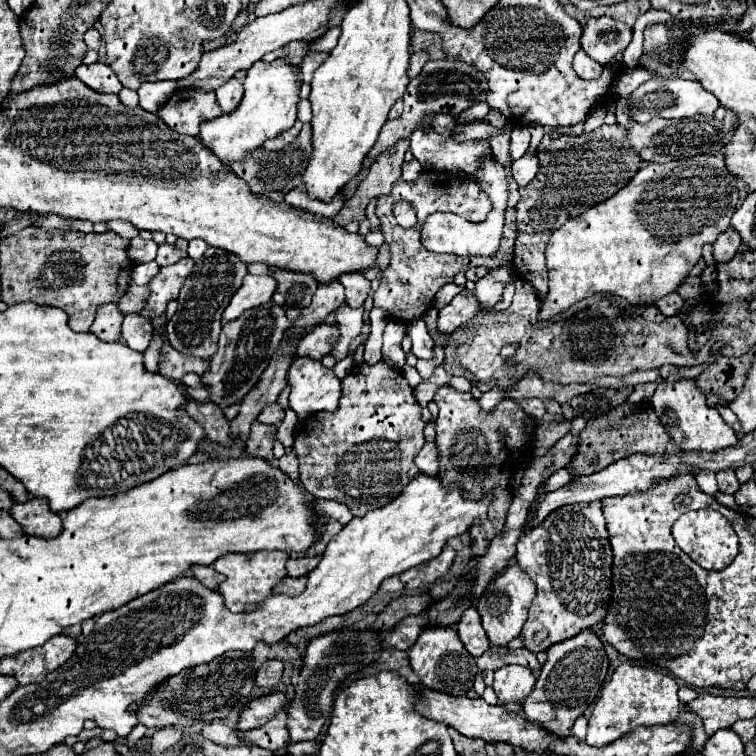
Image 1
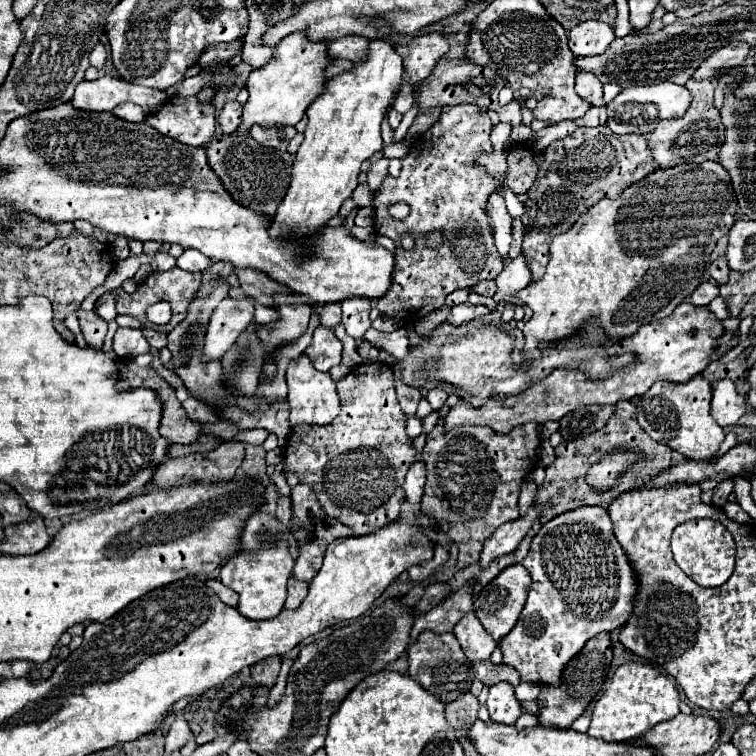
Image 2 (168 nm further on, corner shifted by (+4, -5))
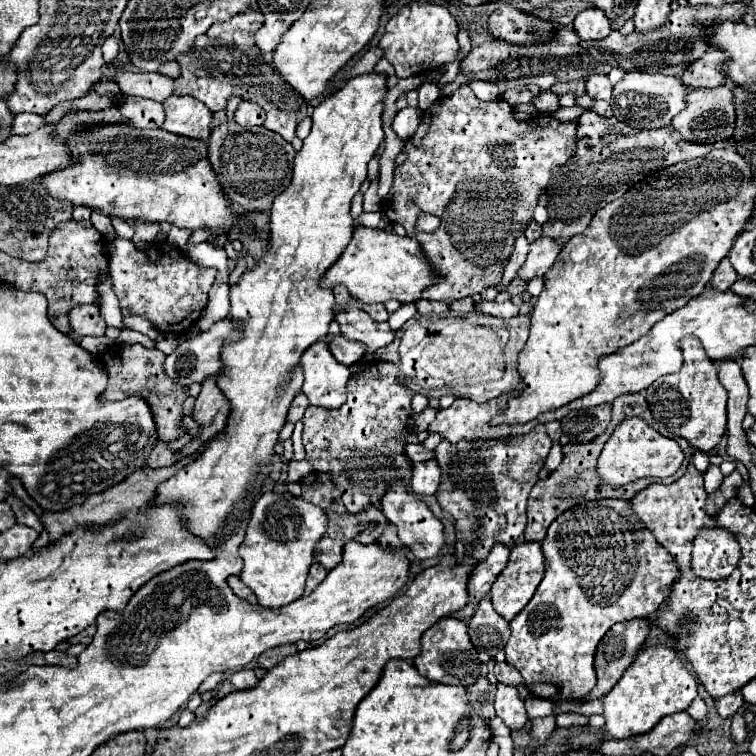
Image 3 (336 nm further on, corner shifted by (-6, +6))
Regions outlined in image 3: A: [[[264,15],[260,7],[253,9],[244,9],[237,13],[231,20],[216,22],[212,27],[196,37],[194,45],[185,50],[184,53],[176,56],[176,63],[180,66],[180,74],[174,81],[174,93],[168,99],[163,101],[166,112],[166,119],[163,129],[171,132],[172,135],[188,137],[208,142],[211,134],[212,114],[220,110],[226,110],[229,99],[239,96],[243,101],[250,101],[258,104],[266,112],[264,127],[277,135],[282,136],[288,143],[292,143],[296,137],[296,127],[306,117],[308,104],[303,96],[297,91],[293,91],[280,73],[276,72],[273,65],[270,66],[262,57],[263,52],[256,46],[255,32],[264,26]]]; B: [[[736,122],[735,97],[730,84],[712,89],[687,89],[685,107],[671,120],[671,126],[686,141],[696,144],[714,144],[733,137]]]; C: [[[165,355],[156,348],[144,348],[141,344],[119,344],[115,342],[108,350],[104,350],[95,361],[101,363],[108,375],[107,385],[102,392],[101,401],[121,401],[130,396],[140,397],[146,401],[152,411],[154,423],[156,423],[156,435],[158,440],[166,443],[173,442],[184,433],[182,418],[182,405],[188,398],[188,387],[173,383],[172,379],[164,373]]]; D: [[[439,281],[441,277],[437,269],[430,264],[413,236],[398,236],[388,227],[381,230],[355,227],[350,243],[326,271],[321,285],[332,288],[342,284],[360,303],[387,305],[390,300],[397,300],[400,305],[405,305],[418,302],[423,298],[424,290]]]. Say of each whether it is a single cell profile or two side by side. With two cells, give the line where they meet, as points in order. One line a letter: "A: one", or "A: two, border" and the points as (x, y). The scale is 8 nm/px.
A: two, border (173, 95), (191, 94), (199, 99), (212, 113)
B: one
C: one
D: one

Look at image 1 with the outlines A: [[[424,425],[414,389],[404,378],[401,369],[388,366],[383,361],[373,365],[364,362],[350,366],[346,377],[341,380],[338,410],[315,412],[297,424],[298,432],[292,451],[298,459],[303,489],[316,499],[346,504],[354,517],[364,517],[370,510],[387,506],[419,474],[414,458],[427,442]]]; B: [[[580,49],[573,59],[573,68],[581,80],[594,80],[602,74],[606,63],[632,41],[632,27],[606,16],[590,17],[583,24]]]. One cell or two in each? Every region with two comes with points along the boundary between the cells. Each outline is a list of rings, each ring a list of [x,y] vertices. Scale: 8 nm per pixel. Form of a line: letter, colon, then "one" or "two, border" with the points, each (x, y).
A: one
B: two, border (581, 50), (593, 59), (604, 65)

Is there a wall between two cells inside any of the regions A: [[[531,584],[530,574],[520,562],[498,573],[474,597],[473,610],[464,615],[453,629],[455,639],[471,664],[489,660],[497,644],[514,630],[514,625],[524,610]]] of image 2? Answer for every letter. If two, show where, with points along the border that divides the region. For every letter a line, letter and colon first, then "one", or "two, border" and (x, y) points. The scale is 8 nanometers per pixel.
A: two, border (473, 610), (472, 612), (479, 620), (481, 626), (497, 643)

